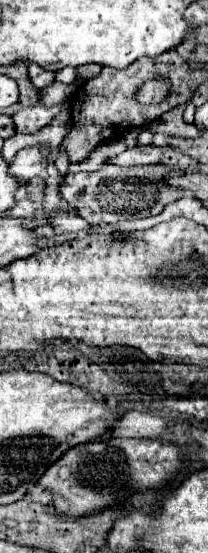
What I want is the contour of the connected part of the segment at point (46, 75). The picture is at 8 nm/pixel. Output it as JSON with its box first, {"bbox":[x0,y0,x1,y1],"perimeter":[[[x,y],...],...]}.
{"bbox":[28,63,56,89],"perimeter":[[[28,63],[28,73],[30,73],[30,81],[32,81],[38,89],[44,89],[44,87],[48,87],[50,83],[56,81],[56,73],[54,73],[54,71],[40,69],[40,65],[34,65],[34,63]]]}

